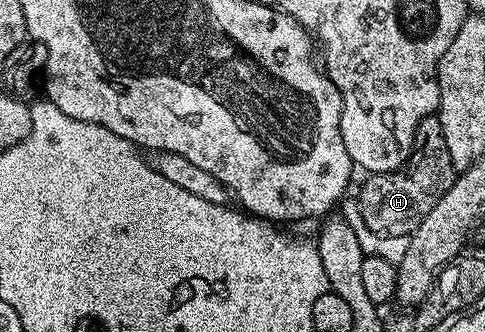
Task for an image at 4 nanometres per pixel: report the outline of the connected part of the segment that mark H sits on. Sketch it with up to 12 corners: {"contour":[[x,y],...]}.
{"contour":[[438,114],[398,171],[368,174],[357,202],[373,233],[412,235],[456,177]]}

